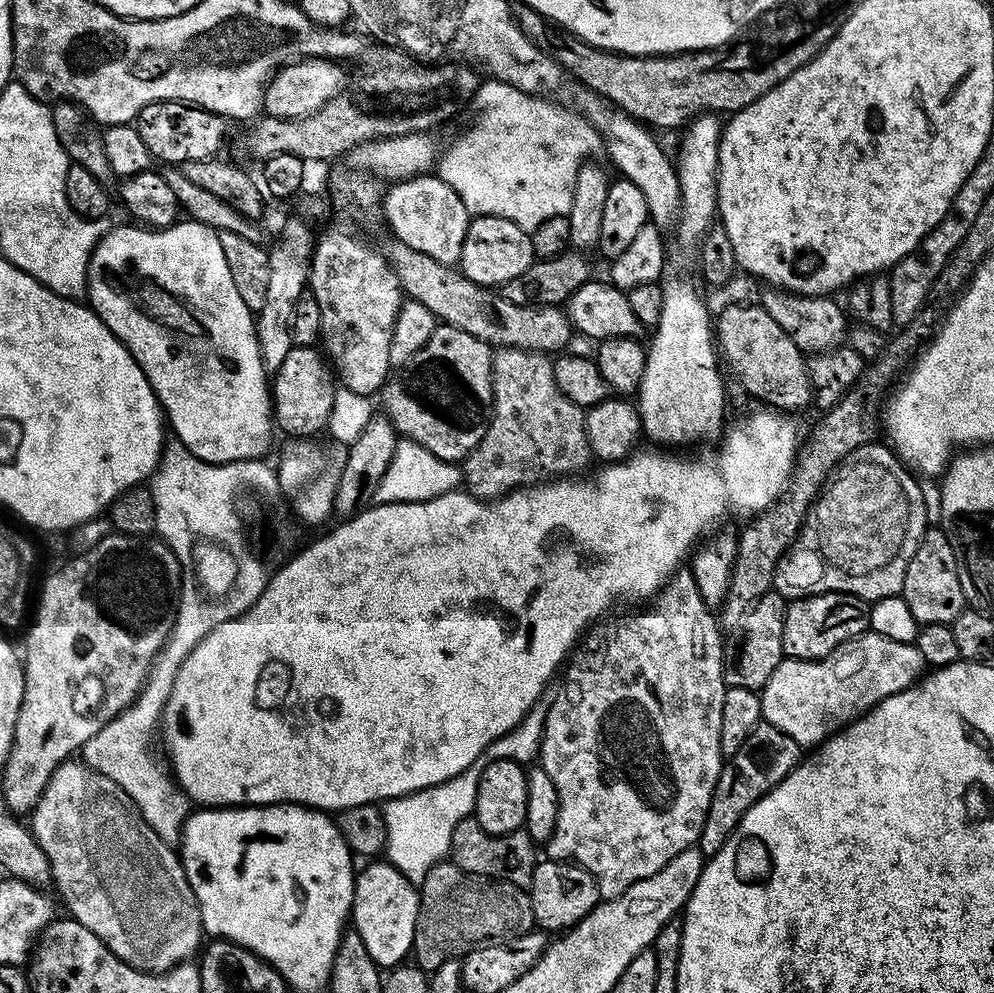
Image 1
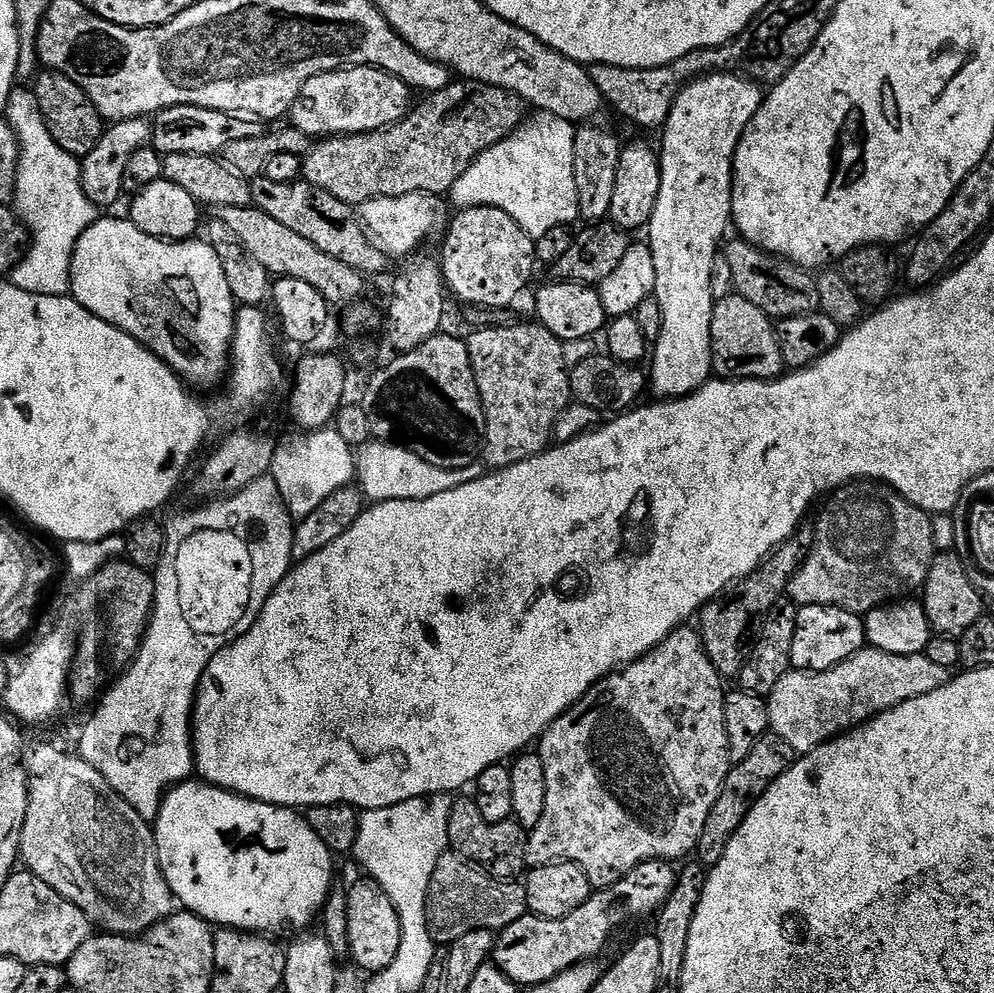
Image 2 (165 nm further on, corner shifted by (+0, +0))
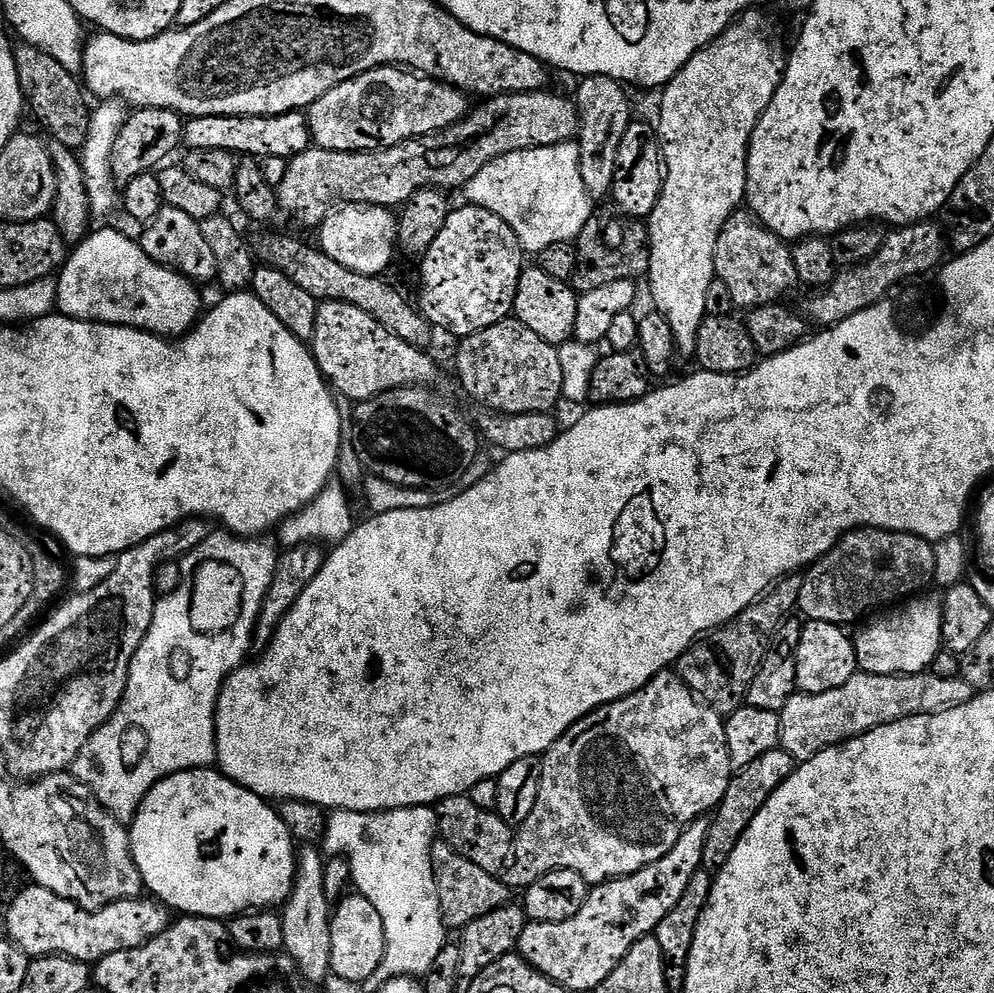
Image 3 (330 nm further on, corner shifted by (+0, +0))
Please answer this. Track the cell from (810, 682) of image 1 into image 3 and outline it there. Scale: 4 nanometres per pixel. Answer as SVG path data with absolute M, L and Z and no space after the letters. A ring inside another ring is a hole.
M857 671L850 682L838 686L838 690L826 690L813 696L809 692L800 692L792 696L779 712L780 743L797 762L803 762L830 746L852 740L883 724L962 706L970 702L973 695L970 682L961 680L959 676L938 678L931 671L915 672L913 676L879 676Z

